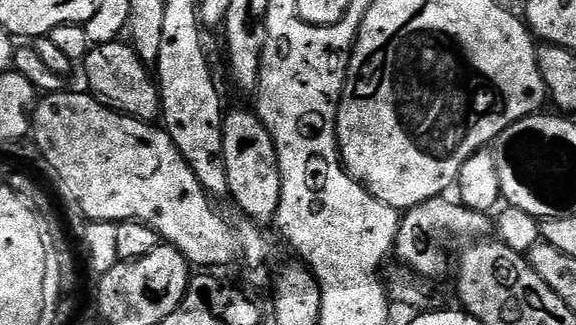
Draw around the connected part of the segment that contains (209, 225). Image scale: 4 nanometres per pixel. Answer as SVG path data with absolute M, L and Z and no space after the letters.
M49 92L34 105L31 111L31 138L41 149L42 159L61 177L61 182L73 193L77 206L86 214L89 222L142 222L151 227L168 245L180 250L194 267L217 268L232 262L246 262L249 268L261 268L266 264L273 246L256 222L240 220L232 226L219 211L199 184L195 172L183 160L179 148L164 128L118 114L92 94L65 94Z

